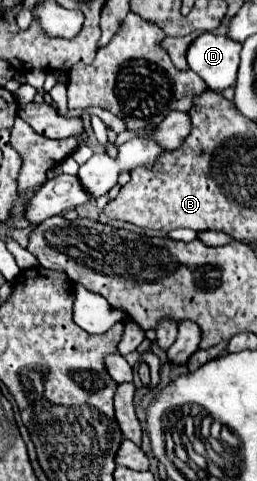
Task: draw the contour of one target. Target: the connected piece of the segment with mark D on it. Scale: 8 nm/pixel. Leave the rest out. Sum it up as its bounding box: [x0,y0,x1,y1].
[187,32,239,92]

